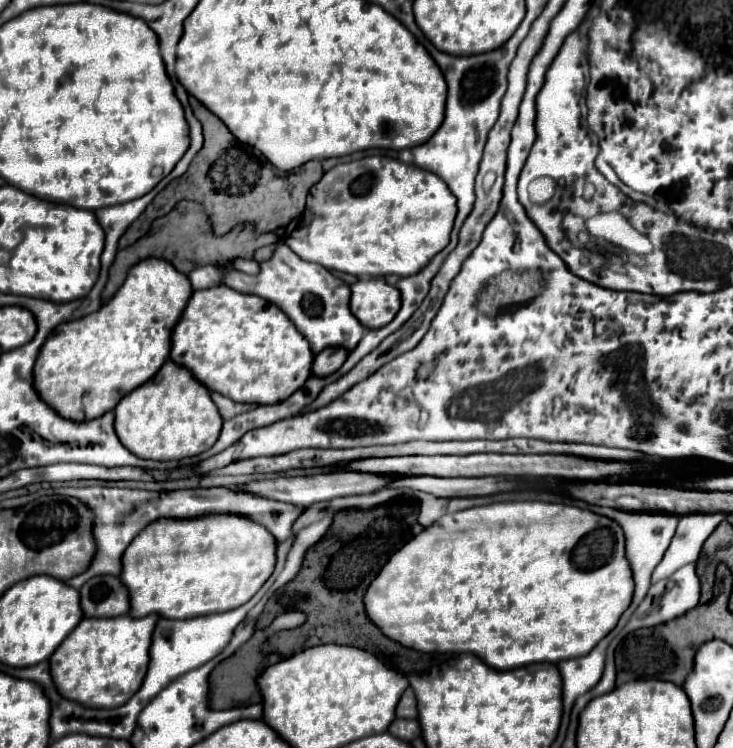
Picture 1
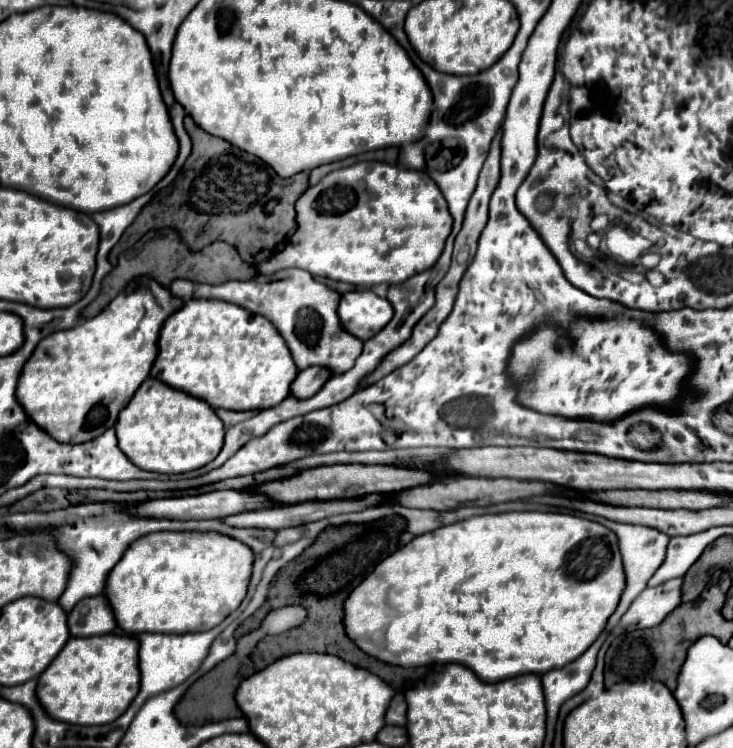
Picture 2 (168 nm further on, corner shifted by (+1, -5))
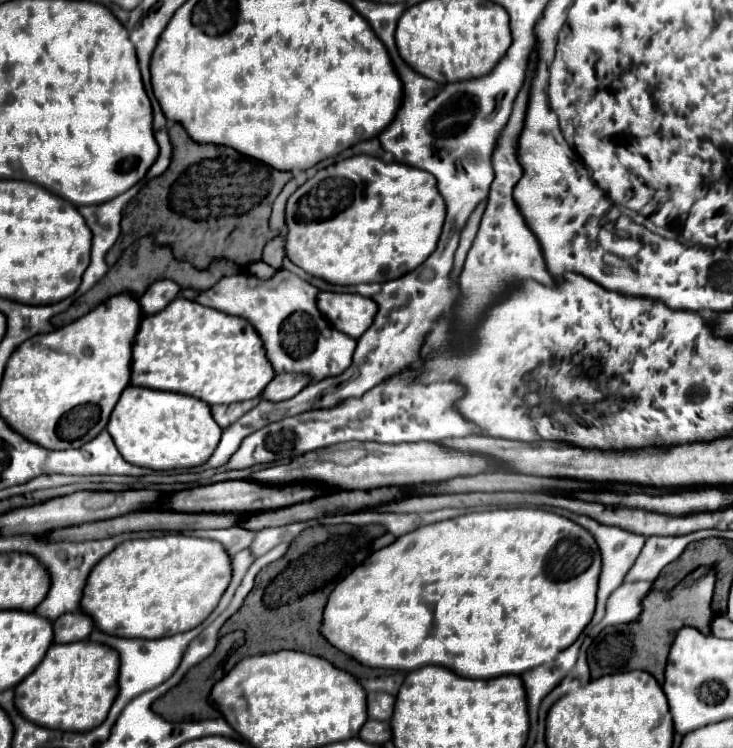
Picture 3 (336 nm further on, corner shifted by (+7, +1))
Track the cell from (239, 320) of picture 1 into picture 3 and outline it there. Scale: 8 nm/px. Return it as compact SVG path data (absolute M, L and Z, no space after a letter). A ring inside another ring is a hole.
M177 296L163 312L145 316L133 340L131 354L131 382L129 386L143 386L161 392L177 392L213 404L233 404L259 398L267 382L275 376L257 332L239 316L227 316L219 310L201 306L195 300Z

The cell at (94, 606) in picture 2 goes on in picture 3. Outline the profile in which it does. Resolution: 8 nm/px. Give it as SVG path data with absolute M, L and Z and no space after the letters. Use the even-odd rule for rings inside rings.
M81 610L63 614L59 620L53 622L53 632L55 644L71 644L85 640L93 632L93 622L89 616L85 616Z

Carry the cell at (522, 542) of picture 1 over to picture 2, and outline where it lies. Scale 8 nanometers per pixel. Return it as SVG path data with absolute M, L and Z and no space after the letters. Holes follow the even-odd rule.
M503 512L503 514L483 514L473 516L455 524L441 526L433 532L421 534L405 544L401 550L385 558L375 566L375 570L349 594L345 600L345 628L349 638L367 654L397 666L425 666L433 662L457 662L471 668L485 682L499 682L505 678L521 676L521 674L545 674L549 670L561 668L573 660L577 660L603 632L609 616L617 610L621 594L625 590L625 572L621 564L619 540L617 536L601 526L599 522L591 522L571 514L559 512Z

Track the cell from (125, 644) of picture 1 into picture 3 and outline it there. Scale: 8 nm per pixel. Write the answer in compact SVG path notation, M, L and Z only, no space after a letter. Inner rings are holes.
M95 642L53 644L47 656L27 680L15 686L15 708L25 720L41 728L63 732L87 732L97 728L117 696L119 656L113 648Z

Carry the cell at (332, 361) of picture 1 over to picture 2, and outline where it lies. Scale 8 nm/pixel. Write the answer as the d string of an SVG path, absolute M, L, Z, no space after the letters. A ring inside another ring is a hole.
M313 366L313 368L305 368L297 374L295 382L293 382L293 390L291 394L297 398L309 398L313 396L327 380L331 378L331 370L321 368L321 366Z

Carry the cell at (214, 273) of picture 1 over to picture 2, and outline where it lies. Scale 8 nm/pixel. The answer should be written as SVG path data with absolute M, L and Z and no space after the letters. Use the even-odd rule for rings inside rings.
M185 278L173 280L171 286L169 286L169 290L171 290L175 296L179 296L181 300L189 300L189 298L193 296L193 292L195 292L195 282L185 280Z

